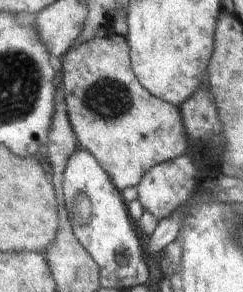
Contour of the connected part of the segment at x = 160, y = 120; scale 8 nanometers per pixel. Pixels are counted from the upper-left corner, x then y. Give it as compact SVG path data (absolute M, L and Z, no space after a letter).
M111 33L104 37L94 37L79 45L75 44L60 57L58 65L59 82L65 90L69 119L79 146L98 159L120 190L130 186L137 187L151 168L188 154L191 145L181 108L154 96L141 80L138 80L133 72L131 46L127 37Z

